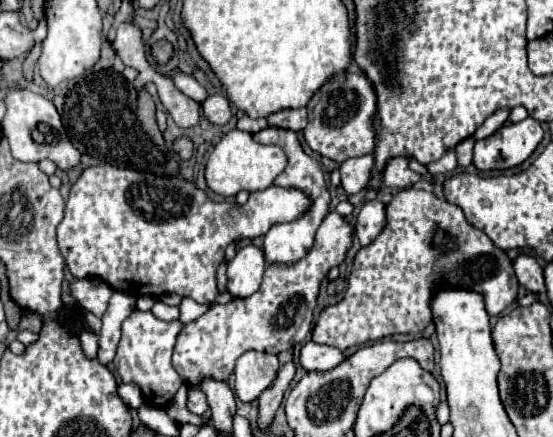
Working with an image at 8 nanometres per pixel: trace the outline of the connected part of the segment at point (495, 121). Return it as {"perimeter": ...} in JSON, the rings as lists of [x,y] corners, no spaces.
{"perimeter":[[[499,109],[499,111],[495,111],[475,133],[473,133],[473,137],[475,139],[485,139],[487,135],[491,135],[491,133],[495,133],[499,127],[503,127],[505,125],[505,121],[507,121],[507,117],[509,117],[509,109]]]}

